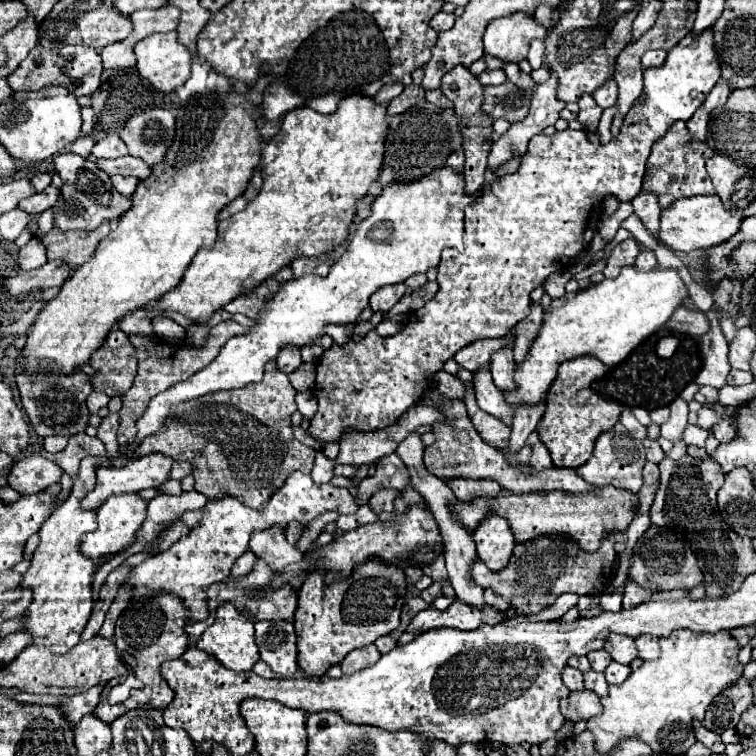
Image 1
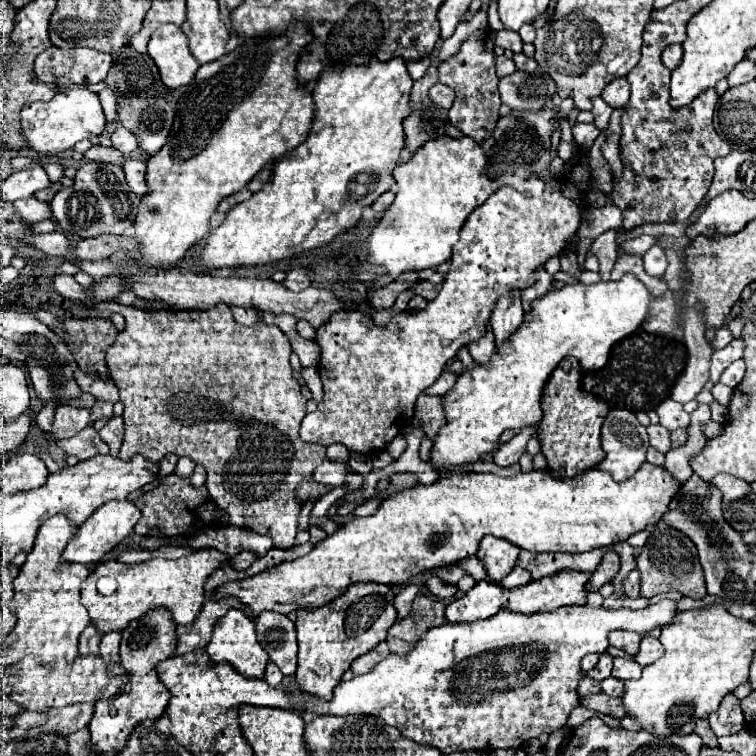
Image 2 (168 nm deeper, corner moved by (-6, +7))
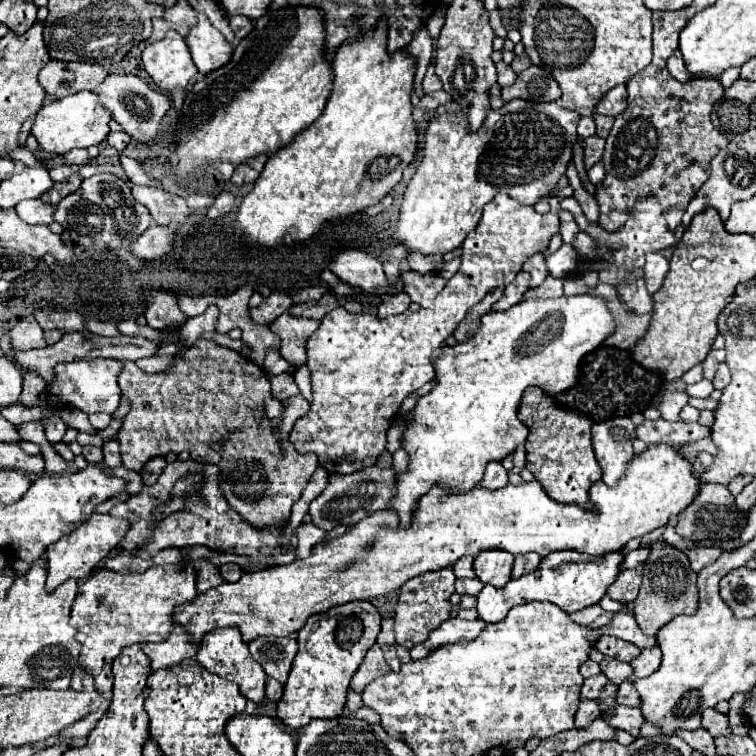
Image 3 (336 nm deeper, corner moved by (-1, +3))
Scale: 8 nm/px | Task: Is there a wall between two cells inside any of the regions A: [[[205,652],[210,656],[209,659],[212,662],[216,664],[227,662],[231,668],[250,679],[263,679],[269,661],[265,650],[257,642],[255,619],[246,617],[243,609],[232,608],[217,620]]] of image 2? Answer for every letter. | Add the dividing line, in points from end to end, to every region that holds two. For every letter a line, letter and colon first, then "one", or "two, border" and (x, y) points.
A: one

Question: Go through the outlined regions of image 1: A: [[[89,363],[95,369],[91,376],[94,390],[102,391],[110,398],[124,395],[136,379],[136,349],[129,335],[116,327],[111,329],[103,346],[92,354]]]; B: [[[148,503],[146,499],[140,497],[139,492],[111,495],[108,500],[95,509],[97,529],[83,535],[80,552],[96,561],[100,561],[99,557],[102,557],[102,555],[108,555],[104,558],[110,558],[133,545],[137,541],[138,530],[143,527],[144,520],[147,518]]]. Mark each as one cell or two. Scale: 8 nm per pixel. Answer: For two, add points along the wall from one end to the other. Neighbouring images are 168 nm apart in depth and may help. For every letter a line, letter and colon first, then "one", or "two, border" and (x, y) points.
A: one
B: one

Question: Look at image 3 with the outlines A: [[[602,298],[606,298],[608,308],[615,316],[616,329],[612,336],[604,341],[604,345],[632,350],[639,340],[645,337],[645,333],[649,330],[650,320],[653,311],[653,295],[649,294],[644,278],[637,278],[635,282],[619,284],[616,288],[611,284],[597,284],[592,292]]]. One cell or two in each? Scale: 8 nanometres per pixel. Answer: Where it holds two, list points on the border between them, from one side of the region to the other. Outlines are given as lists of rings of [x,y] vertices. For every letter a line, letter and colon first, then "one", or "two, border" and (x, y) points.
A: two, border (616, 288), (618, 296), (629, 307), (638, 313), (651, 312)

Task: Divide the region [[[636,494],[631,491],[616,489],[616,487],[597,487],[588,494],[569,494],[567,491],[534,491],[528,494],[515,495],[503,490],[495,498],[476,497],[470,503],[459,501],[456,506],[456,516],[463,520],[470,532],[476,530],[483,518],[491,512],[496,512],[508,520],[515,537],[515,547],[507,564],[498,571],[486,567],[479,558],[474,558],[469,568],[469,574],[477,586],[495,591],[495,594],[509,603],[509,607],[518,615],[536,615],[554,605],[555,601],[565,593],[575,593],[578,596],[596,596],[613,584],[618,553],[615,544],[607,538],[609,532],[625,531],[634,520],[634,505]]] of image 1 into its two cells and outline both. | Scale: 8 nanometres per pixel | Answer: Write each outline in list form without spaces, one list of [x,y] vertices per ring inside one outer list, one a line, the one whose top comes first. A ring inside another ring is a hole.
[[[597,487],[588,494],[569,494],[567,491],[534,491],[528,494],[515,495],[503,490],[495,498],[476,497],[470,503],[459,501],[456,516],[463,520],[470,532],[476,530],[483,518],[496,512],[508,520],[515,542],[534,539],[542,534],[564,534],[572,536],[580,547],[586,551],[597,551],[602,538],[612,531],[625,531],[634,520],[636,494],[616,487]]]
[[[542,534],[534,539],[515,542],[512,556],[498,571],[486,567],[479,558],[474,558],[469,574],[477,586],[495,591],[495,594],[509,603],[518,615],[536,615],[554,605],[565,593],[578,596],[596,596],[613,584],[618,553],[611,539],[601,539],[597,551],[586,551],[577,540],[564,534]]]

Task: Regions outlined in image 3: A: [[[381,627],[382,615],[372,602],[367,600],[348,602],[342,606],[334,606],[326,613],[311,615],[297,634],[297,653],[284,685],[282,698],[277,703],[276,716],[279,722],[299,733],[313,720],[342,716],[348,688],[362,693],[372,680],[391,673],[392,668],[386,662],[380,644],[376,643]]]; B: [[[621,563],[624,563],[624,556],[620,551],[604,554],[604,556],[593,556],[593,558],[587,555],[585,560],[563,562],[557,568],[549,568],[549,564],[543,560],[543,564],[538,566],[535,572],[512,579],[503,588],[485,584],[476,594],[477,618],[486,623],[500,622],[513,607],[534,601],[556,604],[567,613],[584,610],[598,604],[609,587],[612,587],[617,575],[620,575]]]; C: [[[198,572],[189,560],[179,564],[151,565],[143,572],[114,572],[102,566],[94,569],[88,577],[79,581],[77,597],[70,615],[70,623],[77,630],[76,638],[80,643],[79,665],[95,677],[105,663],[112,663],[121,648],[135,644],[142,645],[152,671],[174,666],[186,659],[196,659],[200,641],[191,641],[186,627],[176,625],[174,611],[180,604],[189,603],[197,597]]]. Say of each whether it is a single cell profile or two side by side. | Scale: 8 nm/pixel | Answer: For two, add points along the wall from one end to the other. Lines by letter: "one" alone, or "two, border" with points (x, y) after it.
A: two, border (376, 643), (365, 653), (361, 663), (352, 674), (350, 686)
B: one
C: two, border (175, 624), (165, 639), (160, 642), (147, 642), (142, 645)

